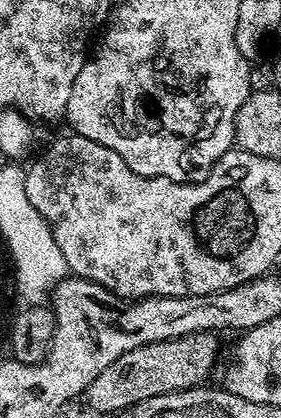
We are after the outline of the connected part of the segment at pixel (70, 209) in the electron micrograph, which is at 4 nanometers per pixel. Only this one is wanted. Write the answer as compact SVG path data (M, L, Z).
M80 133L80 135L72 135L69 139L64 139L61 143L54 144L52 152L48 155L48 172L44 172L40 167L34 168L30 173L28 171L26 186L28 194L32 196L36 204L36 208L40 210L44 220L52 226L52 232L66 257L71 274L73 276L75 274L81 275L81 280L91 281L110 289L110 293L114 293L119 299L135 301L138 299L154 299L156 297L178 297L179 299L215 297L244 283L246 273L238 273L236 269L232 269L226 263L208 259L198 249L198 245L196 245L196 241L194 241L194 237L190 233L188 217L190 217L190 211L192 211L192 205L194 205L196 197L204 195L202 183L172 183L169 179L147 179L142 177L138 173L134 173L134 169L130 169L130 165L126 165L126 161L122 161L122 157L118 157L118 153L114 153L114 149L106 149L106 145L98 145L98 141L89 139L87 134Z

